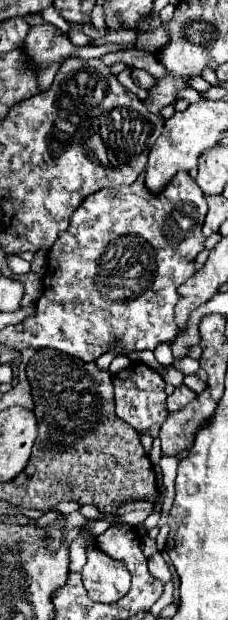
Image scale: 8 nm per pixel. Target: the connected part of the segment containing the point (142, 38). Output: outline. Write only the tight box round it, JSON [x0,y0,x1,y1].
[136,25,168,53]

